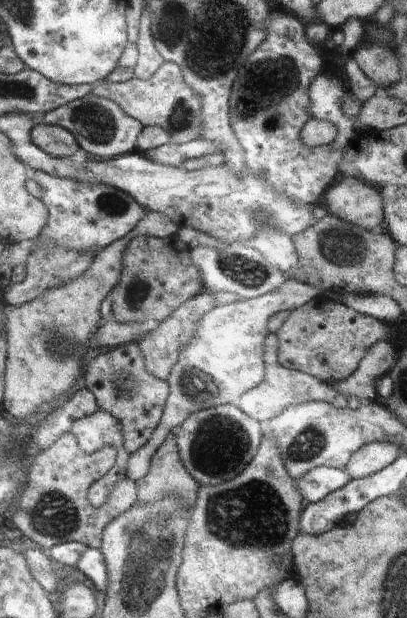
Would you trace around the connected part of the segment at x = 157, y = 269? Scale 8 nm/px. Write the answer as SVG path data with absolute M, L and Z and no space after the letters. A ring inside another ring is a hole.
M177 235L167 238L135 237L123 253L123 272L110 292L116 322L164 321L187 299L204 289L201 273L192 263L191 252Z

